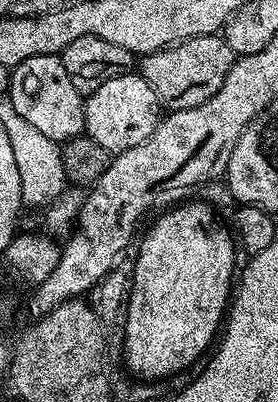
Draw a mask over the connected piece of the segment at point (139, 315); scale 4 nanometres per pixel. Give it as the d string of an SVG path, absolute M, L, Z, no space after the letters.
M189 201L168 208L160 216L164 217L144 235L143 242L139 245L139 254L134 254L133 257L135 274L130 297L127 299L121 357L125 362L126 372L131 372L135 377L145 376L152 383L159 383L162 377L185 372L199 356L202 358L212 348L224 324L229 298L233 293L233 278L237 273L236 242L228 226L226 229L221 222L215 221L219 220L217 214L206 201Z

